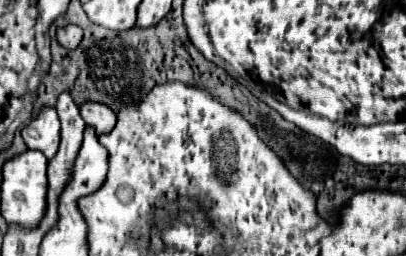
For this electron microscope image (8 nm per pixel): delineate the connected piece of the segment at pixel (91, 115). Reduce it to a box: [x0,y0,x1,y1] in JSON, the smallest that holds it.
[81,101,115,135]

